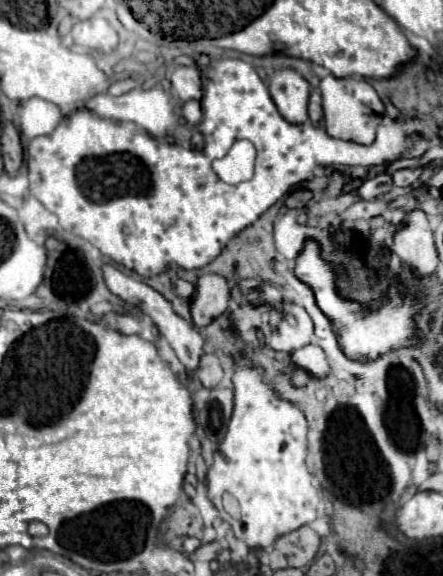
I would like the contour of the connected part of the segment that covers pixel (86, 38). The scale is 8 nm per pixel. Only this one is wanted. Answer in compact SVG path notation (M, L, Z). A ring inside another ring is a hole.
M89 18L89 20L77 22L73 26L73 38L75 38L75 44L95 48L101 52L111 52L117 46L117 32L103 18Z

